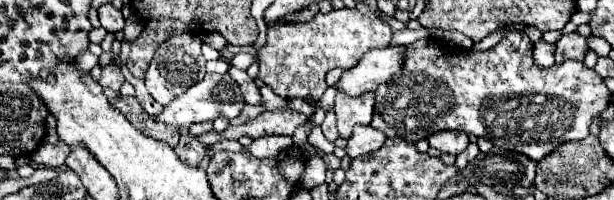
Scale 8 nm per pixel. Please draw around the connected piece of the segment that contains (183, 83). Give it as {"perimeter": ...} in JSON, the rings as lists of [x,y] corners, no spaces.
{"perimeter":[[[179,34],[179,36],[169,38],[155,50],[153,62],[145,76],[145,84],[151,92],[151,96],[159,104],[167,106],[181,92],[185,92],[187,88],[197,84],[197,80],[203,80],[203,76],[205,76],[205,58],[201,54],[201,38],[195,34]]]}

